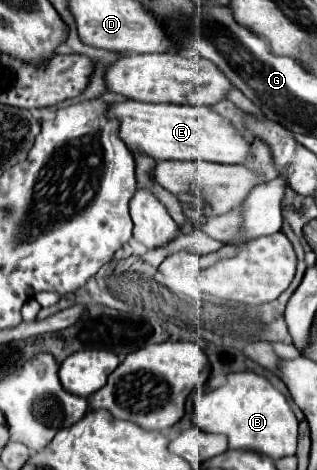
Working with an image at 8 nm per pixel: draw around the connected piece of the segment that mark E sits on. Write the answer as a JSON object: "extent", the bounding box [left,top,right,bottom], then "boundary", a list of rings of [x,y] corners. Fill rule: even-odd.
{"extent":[107,100,249,164],"boundary":[[[125,100],[111,104],[107,118],[115,118],[119,122],[119,138],[131,154],[149,156],[153,160],[207,160],[219,164],[241,164],[249,156],[249,144],[243,136],[231,122],[215,114],[209,106],[147,104]]]}

